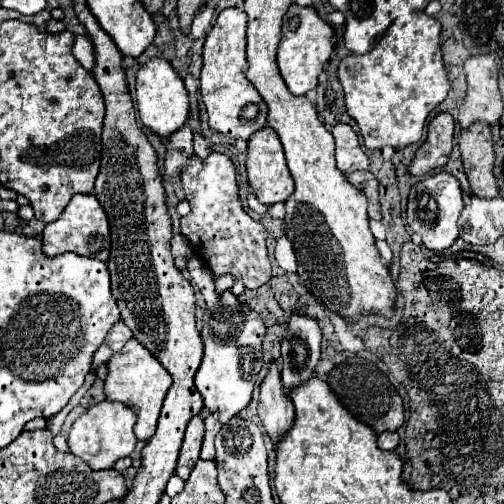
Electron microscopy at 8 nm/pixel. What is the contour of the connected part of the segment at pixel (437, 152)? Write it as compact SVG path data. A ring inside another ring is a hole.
M448 112L436 114L428 124L428 138L416 150L412 164L408 166L408 174L426 176L442 166L446 166L452 154L452 138L454 138L454 120Z

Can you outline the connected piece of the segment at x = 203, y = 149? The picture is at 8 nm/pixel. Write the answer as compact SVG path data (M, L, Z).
M194 134L194 156L198 156L200 160L204 160L206 156L210 156L210 152L212 152L212 148L210 148L210 144L204 140L204 136Z

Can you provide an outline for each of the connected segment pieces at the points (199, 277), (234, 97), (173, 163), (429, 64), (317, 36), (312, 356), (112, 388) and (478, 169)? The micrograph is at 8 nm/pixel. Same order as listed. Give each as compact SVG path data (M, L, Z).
M190 254L186 262L186 270L206 300L206 312L202 318L204 358L196 372L196 388L204 398L206 412L218 412L218 420L228 424L228 420L244 410L252 400L252 388L262 368L262 338L266 334L266 326L262 318L248 308L248 304L240 306L232 292L216 296L214 280L196 254Z
M226 8L220 12L204 44L204 66L200 74L200 94L208 112L210 128L228 138L248 140L266 126L268 106L258 90L246 80L246 12L242 8Z
M188 122L176 130L172 136L168 136L166 142L166 174L178 174L186 160L192 156L192 128Z
M410 12L392 22L382 40L366 54L350 54L340 62L338 80L344 88L346 112L360 126L360 136L366 148L380 150L384 146L404 148L422 138L428 114L446 98L450 78L440 50L440 22L426 12Z
M292 4L282 22L282 40L278 46L278 68L280 74L292 94L306 94L308 90L316 88L318 76L324 70L324 64L330 60L334 50L334 28L324 22L314 8L304 8Z
M292 312L288 320L288 330L280 340L280 372L286 392L306 382L314 374L314 368L320 360L320 340L322 332L318 328L318 322L310 316Z
M136 338L128 340L128 344L120 352L116 352L108 360L106 366L108 366L108 376L104 380L106 398L130 406L140 416L138 422L136 422L134 434L136 434L138 440L148 442L156 432L160 408L162 408L164 396L166 396L166 392L168 392L168 388L172 384L172 378L170 378L168 370L164 370L160 366L160 362L140 342L136 342Z
M474 122L458 136L458 146L462 152L462 164L470 182L470 188L480 198L498 196L494 178L494 150L492 134L486 122Z

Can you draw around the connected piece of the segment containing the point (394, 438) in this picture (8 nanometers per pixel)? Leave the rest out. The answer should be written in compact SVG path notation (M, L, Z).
M382 432L382 434L378 436L378 446L380 446L382 450L394 450L394 448L398 446L398 442L400 442L398 432Z

